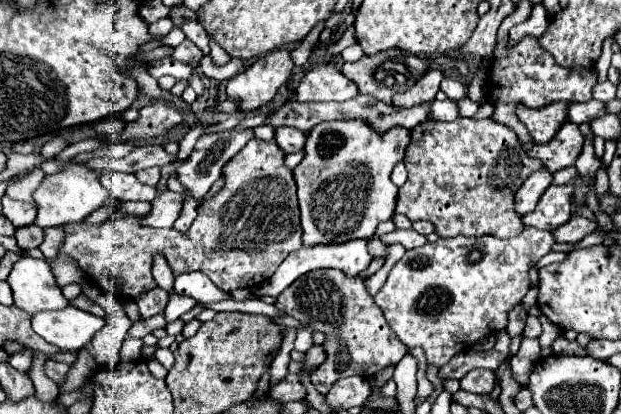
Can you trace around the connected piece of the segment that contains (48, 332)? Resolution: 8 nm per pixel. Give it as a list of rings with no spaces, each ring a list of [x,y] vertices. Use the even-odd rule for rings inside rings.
[[[73,305],[61,311],[39,311],[31,317],[33,331],[61,351],[77,353],[105,325],[105,319],[85,313]]]

